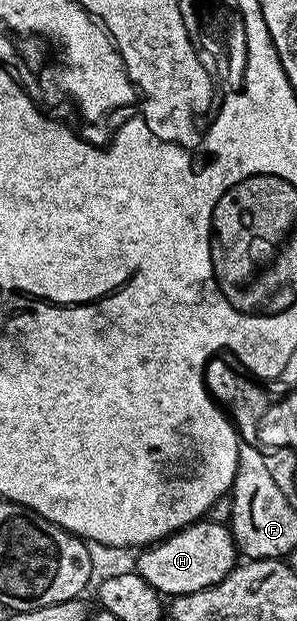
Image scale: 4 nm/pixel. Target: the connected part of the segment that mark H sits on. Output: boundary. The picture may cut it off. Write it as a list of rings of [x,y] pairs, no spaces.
[[[203,518],[174,532],[165,540],[141,549],[137,556],[138,575],[146,579],[159,594],[173,598],[216,586],[235,568],[240,553],[234,542],[234,534],[227,525]]]

